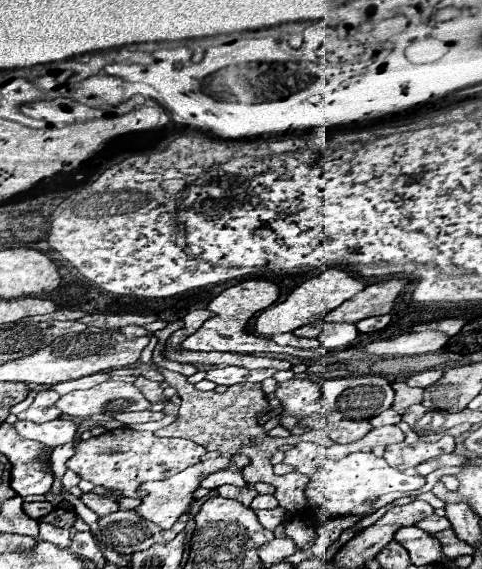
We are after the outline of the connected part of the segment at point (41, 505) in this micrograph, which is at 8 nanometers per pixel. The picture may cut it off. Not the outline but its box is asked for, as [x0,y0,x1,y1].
[23,500,53,518]

